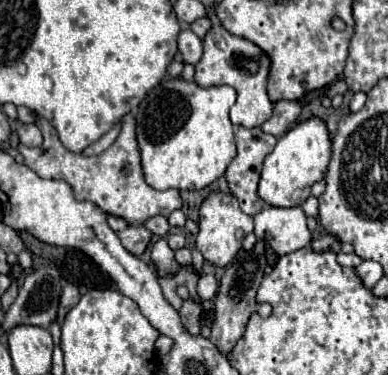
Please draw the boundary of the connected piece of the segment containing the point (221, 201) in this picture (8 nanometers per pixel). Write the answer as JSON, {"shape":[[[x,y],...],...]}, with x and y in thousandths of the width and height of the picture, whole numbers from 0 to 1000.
{"shape":[[[544,512],[513,549],[513,624],[508,667],[559,715],[580,715],[621,667],[621,624],[652,619],[652,581],[616,555],[616,539],[601,517]]]}

